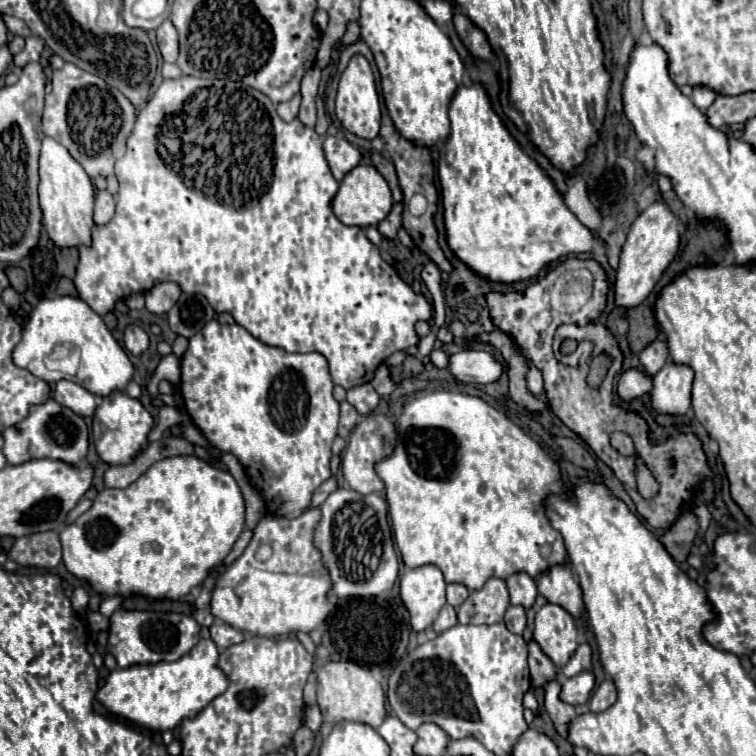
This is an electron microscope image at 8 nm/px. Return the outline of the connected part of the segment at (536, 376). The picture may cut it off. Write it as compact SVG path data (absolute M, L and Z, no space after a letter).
M527 362L527 368L529 368L529 372L527 372L527 386L529 386L529 390L531 390L531 394L543 394L543 376L541 376L541 372L533 366L533 364L529 364Z

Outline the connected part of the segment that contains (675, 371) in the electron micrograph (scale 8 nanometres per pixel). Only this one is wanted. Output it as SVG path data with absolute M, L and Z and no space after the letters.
M667 362L655 376L649 392L651 408L659 414L683 416L691 408L693 370Z

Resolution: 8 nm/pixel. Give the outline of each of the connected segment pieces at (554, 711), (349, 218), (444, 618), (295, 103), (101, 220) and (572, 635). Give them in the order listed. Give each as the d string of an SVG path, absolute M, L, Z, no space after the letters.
M557 680L549 682L545 686L545 710L549 712L557 734L561 738L567 738L567 724L571 724L571 720L577 714L575 714L575 708L571 704L565 704L559 700L559 690L561 690L561 684Z
M359 164L343 178L339 192L333 200L333 212L347 226L367 228L367 226L379 224L389 214L391 204L393 204L393 198L391 198L391 190L389 190L385 178L373 166Z
M445 604L445 606L443 606L443 610L439 612L439 616L437 616L435 624L433 624L433 630L435 630L437 634L441 634L441 632L445 632L447 628L451 628L451 626L455 626L455 624L457 624L455 608L453 608L453 606L449 606L449 604Z
M293 96L289 102L283 102L277 106L277 114L285 120L285 122L291 122L293 118L297 118L297 112L299 112L299 104L301 104L301 96Z
M107 190L97 192L95 198L95 224L107 224L115 212L115 200Z
M545 604L539 608L535 614L533 640L555 666L563 668L577 648L577 628L571 614L557 604Z

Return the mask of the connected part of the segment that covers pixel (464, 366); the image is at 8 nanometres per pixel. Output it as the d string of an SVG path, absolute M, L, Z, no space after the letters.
M461 350L449 356L449 372L461 382L497 382L503 372L503 364L499 364L485 350Z

